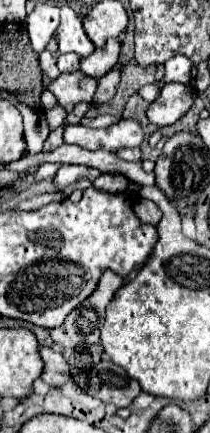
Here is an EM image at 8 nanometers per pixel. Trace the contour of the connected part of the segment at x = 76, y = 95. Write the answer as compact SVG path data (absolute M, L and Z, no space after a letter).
M81 71L61 73L57 79L49 81L45 85L45 89L49 89L57 97L59 105L69 107L69 105L77 105L81 101L93 101L93 93L97 89L97 79L85 77Z

